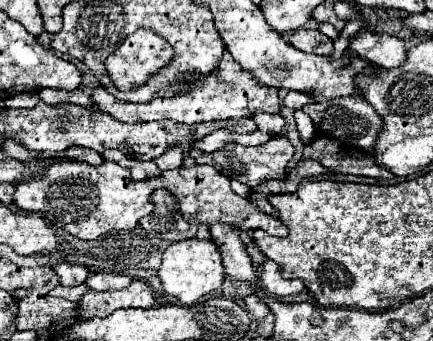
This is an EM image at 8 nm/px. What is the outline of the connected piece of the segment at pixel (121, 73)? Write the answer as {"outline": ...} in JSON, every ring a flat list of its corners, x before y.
{"outline":[[138,30,134,34,130,34,108,58,106,58,106,70,112,78,112,82,120,88,136,88,140,84,144,84,150,74,158,72,162,66,169,64,174,56,172,46,158,34,150,32,150,30]]}

